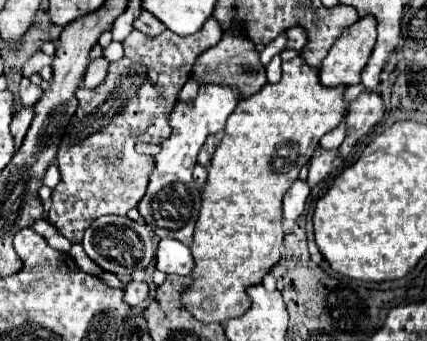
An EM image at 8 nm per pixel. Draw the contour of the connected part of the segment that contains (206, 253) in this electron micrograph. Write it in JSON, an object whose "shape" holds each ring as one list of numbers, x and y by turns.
{"shape":[[294,58,282,64,282,80,278,84,266,84,250,98,242,98,236,110,230,114,224,138,216,146,208,162,208,178,202,186,202,206,194,228,194,242,190,246,194,258,192,284,182,292,182,306,194,314,202,324,220,322,242,316,250,308,246,288,260,284,262,278,278,264,284,242,282,230,282,196,298,178,300,168,314,154,320,138,334,130,344,112,346,88,326,88,318,80,318,70,310,70,302,58]]}

